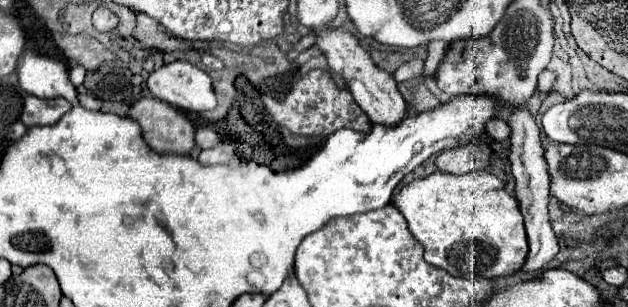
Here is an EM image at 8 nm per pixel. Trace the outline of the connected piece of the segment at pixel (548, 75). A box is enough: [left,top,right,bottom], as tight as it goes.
[538,69,556,93]

